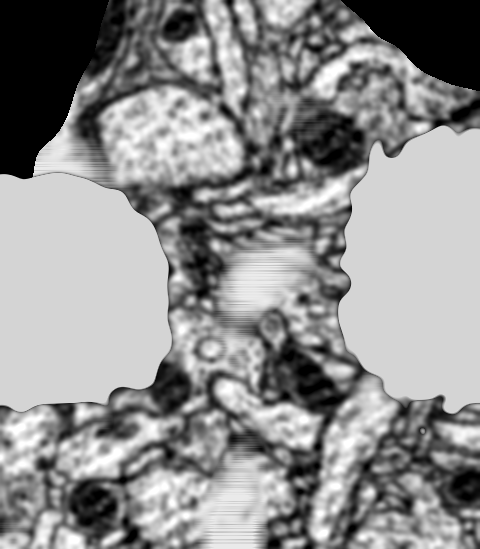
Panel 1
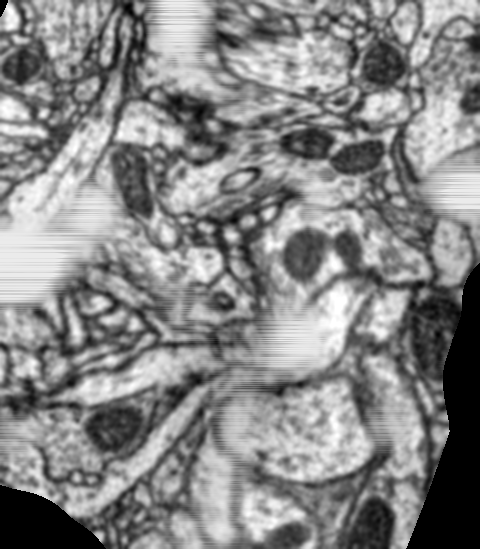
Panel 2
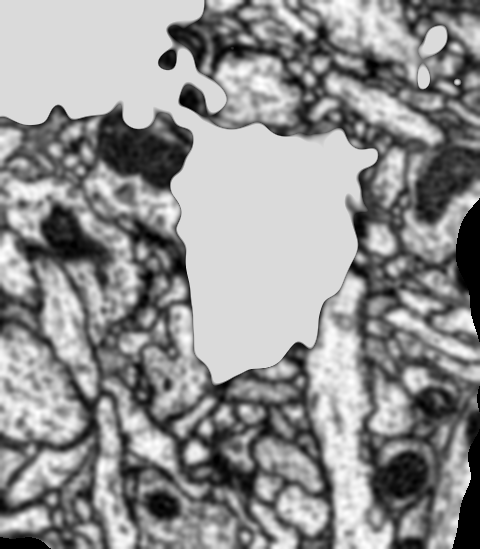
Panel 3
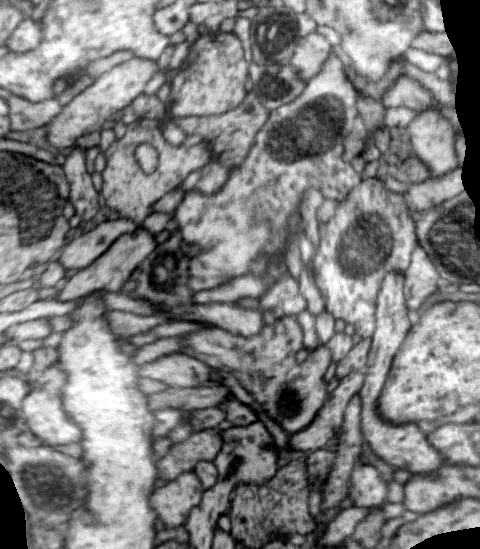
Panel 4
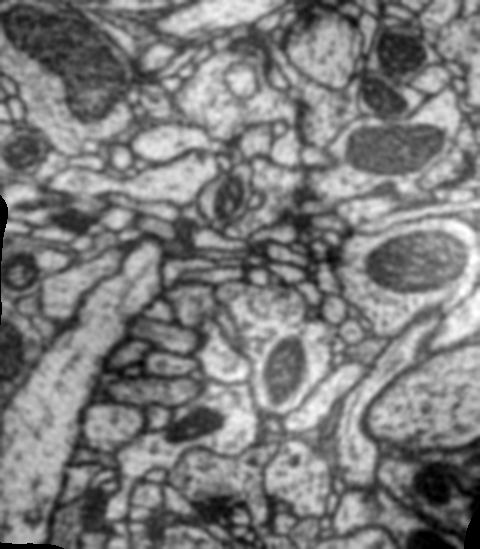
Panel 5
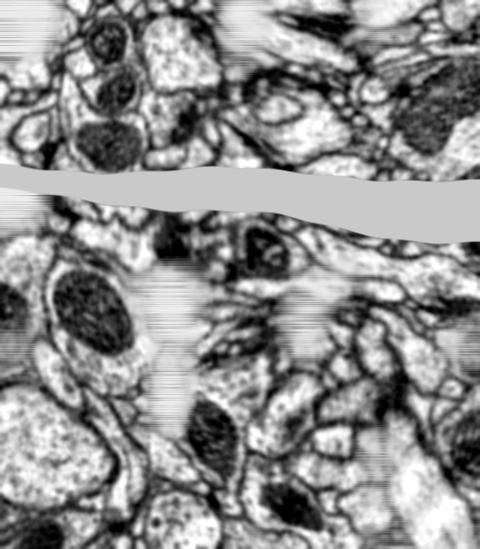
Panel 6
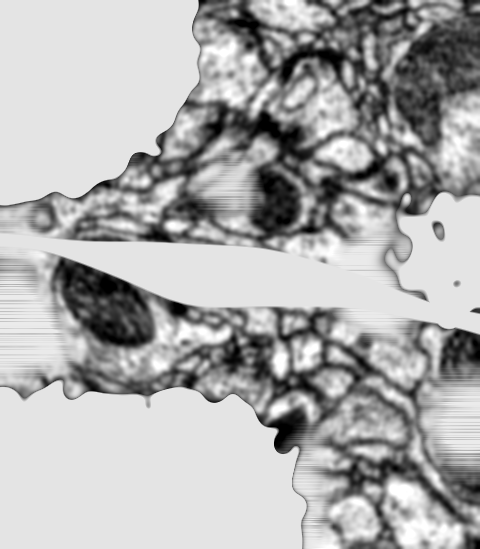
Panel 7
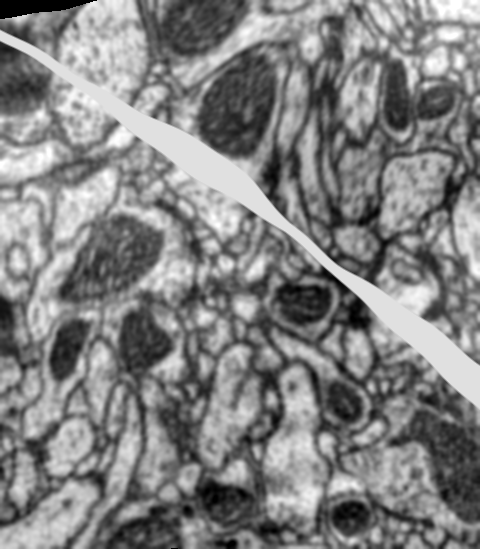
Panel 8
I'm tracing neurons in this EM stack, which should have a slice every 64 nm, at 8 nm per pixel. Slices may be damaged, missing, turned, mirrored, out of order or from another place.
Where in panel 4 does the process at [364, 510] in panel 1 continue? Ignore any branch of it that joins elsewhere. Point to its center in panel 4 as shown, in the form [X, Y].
[87, 201]

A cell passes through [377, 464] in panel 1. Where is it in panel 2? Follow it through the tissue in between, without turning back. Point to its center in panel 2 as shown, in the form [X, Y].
[90, 89]

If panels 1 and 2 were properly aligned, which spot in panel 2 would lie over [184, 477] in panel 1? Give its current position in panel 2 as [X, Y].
[297, 87]

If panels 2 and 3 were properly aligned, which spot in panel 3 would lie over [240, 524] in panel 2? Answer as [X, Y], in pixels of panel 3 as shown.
[1, 490]

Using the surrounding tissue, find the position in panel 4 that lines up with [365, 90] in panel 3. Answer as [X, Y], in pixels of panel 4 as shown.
[96, 93]

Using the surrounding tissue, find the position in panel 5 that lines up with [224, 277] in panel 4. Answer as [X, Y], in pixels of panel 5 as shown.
[259, 235]

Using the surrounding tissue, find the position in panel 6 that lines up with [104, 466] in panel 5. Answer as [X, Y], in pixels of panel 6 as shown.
[378, 548]

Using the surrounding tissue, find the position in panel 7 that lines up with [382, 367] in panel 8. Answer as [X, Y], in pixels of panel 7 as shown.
[356, 128]

